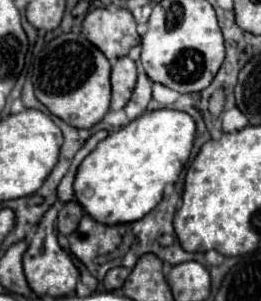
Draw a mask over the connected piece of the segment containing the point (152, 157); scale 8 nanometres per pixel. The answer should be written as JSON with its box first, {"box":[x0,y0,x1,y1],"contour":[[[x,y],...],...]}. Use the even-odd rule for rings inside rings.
{"box":[75,109,195,225],"contour":[[[175,109],[143,113],[125,127],[109,133],[79,165],[75,175],[75,199],[85,213],[105,225],[143,219],[163,197],[167,183],[181,175],[193,147],[195,121]],[[91,189],[91,197],[87,197]]]}

